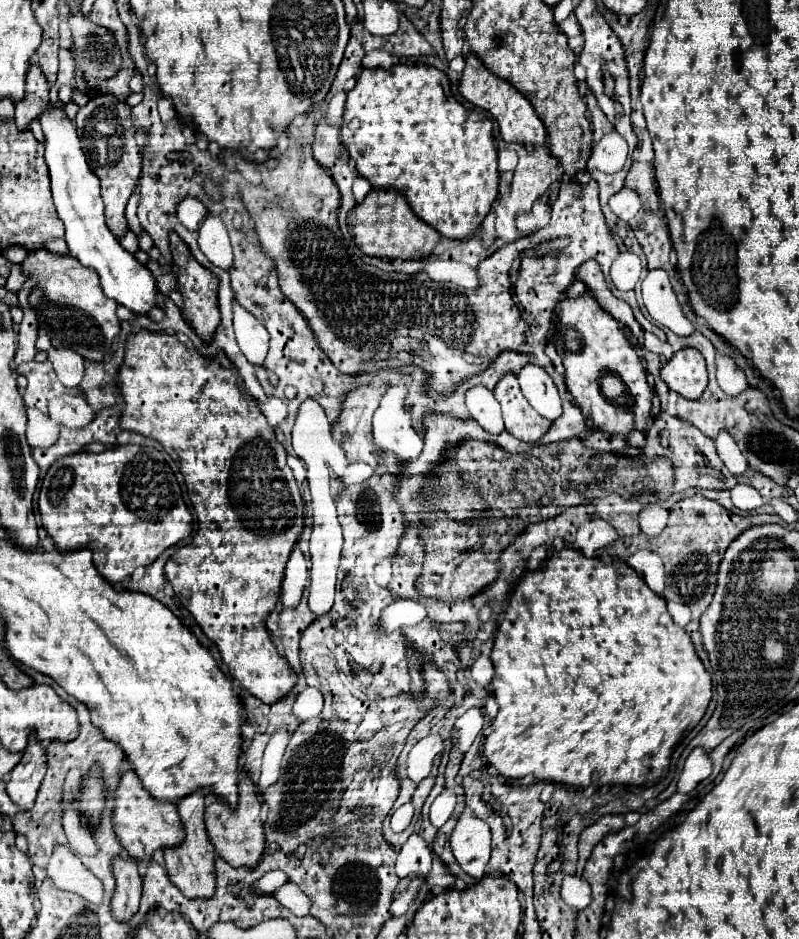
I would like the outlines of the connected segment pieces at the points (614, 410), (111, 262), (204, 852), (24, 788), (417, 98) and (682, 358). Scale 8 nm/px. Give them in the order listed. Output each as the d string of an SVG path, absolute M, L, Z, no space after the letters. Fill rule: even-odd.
M586 291L576 297L562 299L554 313L554 347L558 355L564 361L566 373L564 381L568 391L574 397L574 403L582 409L584 417L590 417L594 427L600 431L612 435L620 433L626 435L632 429L646 431L652 423L650 415L650 395L652 389L646 381L646 369L638 357L638 351L634 345L630 345L622 325L600 307L592 291ZM614 373L618 379L622 379L624 387L618 397L608 397L602 391L602 375Z
M48 103L40 113L40 123L44 131L44 145L46 145L46 165L50 169L52 181L52 195L56 213L66 225L66 243L70 255L76 257L84 267L92 267L100 275L100 285L106 297L114 299L116 303L128 307L134 313L146 315L156 301L156 283L150 271L128 253L120 241L112 235L112 231L104 223L104 203L100 197L100 181L94 175L92 167L88 165L84 151L80 147L80 139L76 135L76 123L68 119L64 105L56 107Z
M194 791L192 795L184 797L176 805L182 827L184 827L184 841L180 843L180 847L164 849L164 865L166 865L170 881L190 899L212 897L214 893L214 867L212 865L216 859L216 851L208 839L208 831L204 825L204 801L206 801L204 791Z
M32 735L32 739L28 739L28 747L24 749L20 763L10 771L6 783L10 799L22 811L32 809L44 773L46 773L46 749L44 743L40 743L36 735Z
M396 63L390 69L364 69L362 75L356 81L356 87L348 91L346 97L346 111L344 111L344 123L342 123L342 133L344 133L344 147L348 149L350 157L356 161L356 171L370 181L370 185L374 189L396 189L398 193L402 193L410 205L410 209L414 211L414 215L418 219L422 219L424 223L428 223L430 227L434 227L442 237L452 237L452 239L466 239L472 233L478 231L482 219L486 217L486 213L492 207L492 201L498 197L498 163L496 163L496 149L492 143L492 123L488 117L476 111L464 109L462 105L454 98L450 91L450 79L446 77L446 73L438 71L436 67L430 65L404 65L404 63ZM350 119L358 119L360 121L360 129L358 131L350 131L346 125L350 123Z
M694 347L676 351L674 357L662 367L660 375L672 391L686 399L698 399L708 383L704 357Z

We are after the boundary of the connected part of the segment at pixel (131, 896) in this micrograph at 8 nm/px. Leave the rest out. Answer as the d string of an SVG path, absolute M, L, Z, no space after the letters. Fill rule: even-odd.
M128 851L112 857L112 873L116 877L116 893L112 897L112 911L118 921L128 921L136 911L142 895L142 877L136 859L128 859Z

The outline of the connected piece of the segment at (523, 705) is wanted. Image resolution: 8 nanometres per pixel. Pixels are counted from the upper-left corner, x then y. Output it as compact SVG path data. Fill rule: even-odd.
M560 549L552 551L552 557L542 563L536 571L526 571L522 579L516 583L510 603L504 611L504 619L494 637L492 649L492 663L494 663L494 699L500 705L500 711L492 723L492 731L484 741L484 759L490 763L500 775L510 779L522 779L524 775L534 775L536 781L554 781L566 783L574 787L588 787L588 785L626 785L626 787L642 787L646 783L646 775L650 769L668 769L670 755L680 737L694 729L698 721L704 717L710 697L712 697L712 679L710 673L704 669L700 657L694 651L692 639L688 633L674 625L664 597L648 591L648 585L632 567L626 567L622 559L614 559L610 565L604 565L600 559L584 557L578 549ZM650 755L652 763L644 765L642 757Z

